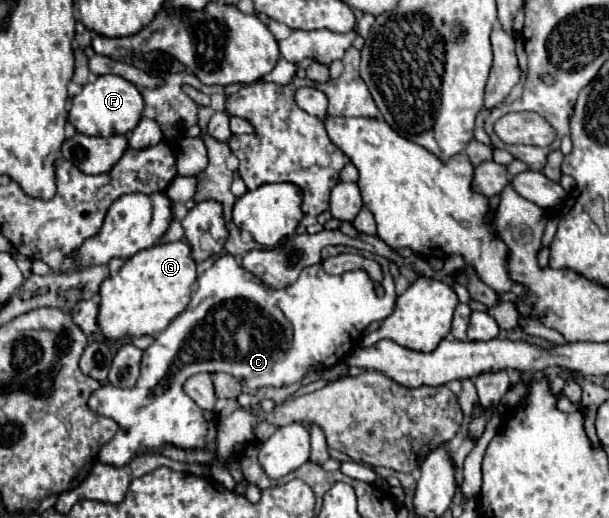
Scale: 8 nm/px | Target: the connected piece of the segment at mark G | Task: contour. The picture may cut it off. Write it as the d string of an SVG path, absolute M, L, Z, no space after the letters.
M186 240L160 242L152 248L136 252L120 268L116 276L110 276L100 286L100 316L98 324L108 340L120 340L122 336L144 336L162 332L170 320L186 310L192 286L196 282L196 262L190 256L190 244Z

